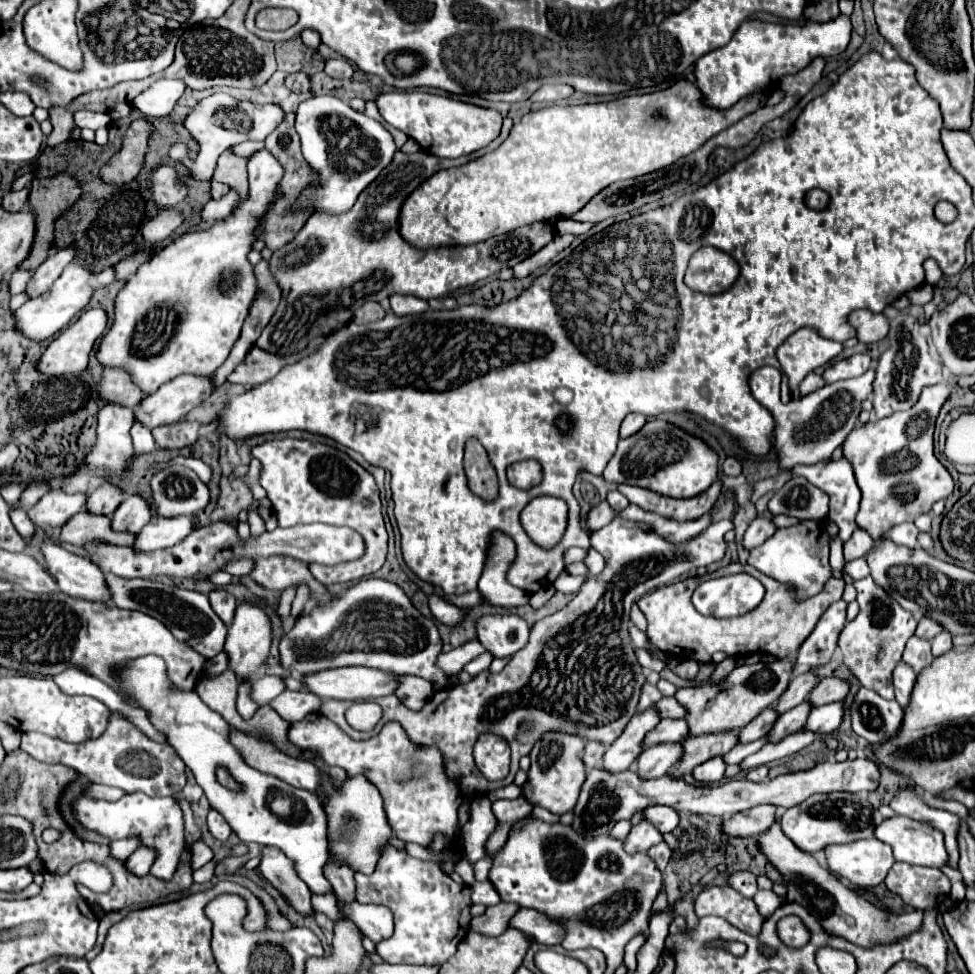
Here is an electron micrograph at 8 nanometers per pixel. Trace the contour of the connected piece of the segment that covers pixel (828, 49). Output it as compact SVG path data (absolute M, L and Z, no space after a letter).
M839 14L829 22L805 22L803 26L783 26L759 20L747 20L737 28L731 42L719 50L713 50L695 64L697 86L705 96L705 104L725 110L731 108L739 98L773 88L785 74L795 74L805 68L815 56L837 56L841 54L851 36L849 16Z

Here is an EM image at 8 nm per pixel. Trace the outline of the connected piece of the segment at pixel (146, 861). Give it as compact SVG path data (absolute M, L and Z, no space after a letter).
M141 846L125 860L125 866L129 872L133 872L137 876L145 876L145 874L149 874L149 868L153 866L153 858L157 858L157 852L149 850L147 846Z

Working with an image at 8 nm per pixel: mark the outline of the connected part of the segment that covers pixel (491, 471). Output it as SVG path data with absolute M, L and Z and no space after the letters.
M475 438L465 444L465 474L469 480L469 488L473 494L493 500L497 496L497 474L495 468Z

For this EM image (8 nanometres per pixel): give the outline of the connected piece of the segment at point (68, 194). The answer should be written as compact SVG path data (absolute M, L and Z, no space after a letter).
M55 174L53 178L35 178L31 182L29 202L37 216L37 236L29 258L23 262L23 268L37 268L45 262L53 246L53 226L55 220L77 202L81 196L81 186L69 174Z

